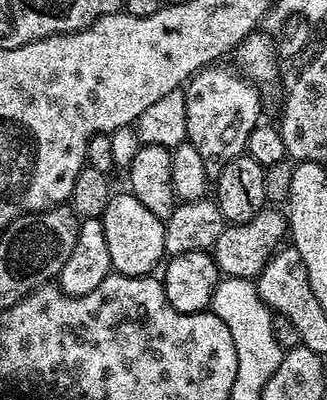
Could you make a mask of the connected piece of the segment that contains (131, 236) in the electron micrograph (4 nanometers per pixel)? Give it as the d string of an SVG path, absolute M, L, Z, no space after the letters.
M122 191L114 192L107 203L107 211L101 218L103 223L103 235L107 235L107 252L111 254L111 263L113 264L112 272L121 273L125 277L147 277L154 272L153 268L162 264L166 256L163 235L165 234L165 222L162 218L151 215L139 199L135 199L132 193Z

